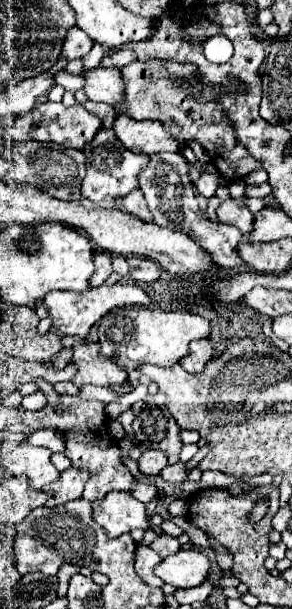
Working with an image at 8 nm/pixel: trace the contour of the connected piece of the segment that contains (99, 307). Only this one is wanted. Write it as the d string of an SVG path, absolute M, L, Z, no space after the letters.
M113 284L113 286L99 286L99 288L91 288L85 292L49 292L43 300L51 320L53 320L53 328L57 332L61 332L63 336L81 336L85 338L89 334L89 328L101 318L105 316L111 308L119 308L119 306L147 306L151 304L151 298L143 292L143 288L139 288L137 284Z

